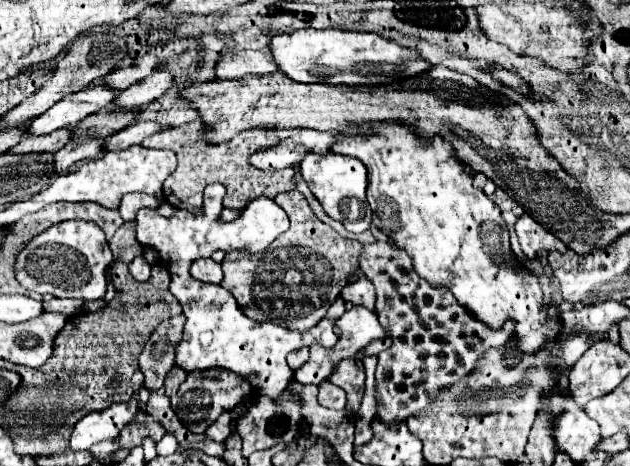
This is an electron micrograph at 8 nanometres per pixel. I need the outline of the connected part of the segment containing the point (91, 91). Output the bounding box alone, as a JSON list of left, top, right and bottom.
[28,84,116,136]

